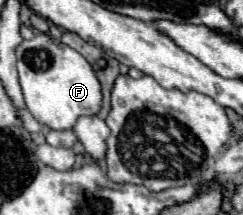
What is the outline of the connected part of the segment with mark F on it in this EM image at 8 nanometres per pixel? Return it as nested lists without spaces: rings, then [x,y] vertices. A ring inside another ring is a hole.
[[[36,34],[32,40],[18,44],[16,58],[26,106],[40,124],[52,130],[68,130],[80,116],[98,114],[102,104],[100,82],[82,54],[48,34]]]

